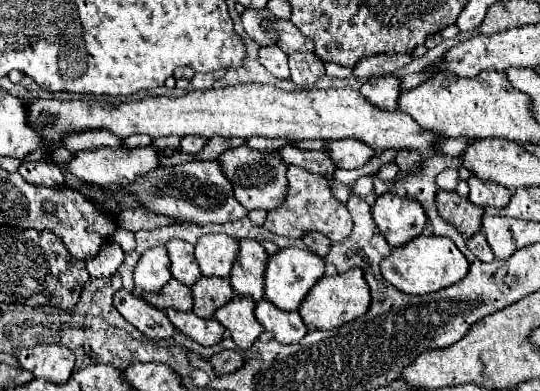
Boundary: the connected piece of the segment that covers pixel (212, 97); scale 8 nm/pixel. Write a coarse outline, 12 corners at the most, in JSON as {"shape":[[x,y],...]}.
{"shape":[[232,85],[142,101],[32,99],[30,125],[116,137],[438,137],[358,91]]}

